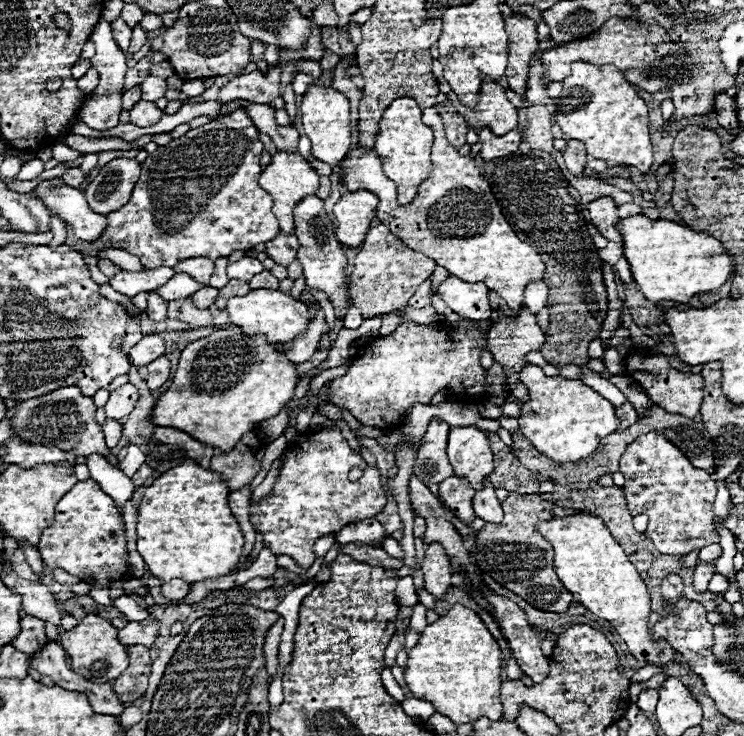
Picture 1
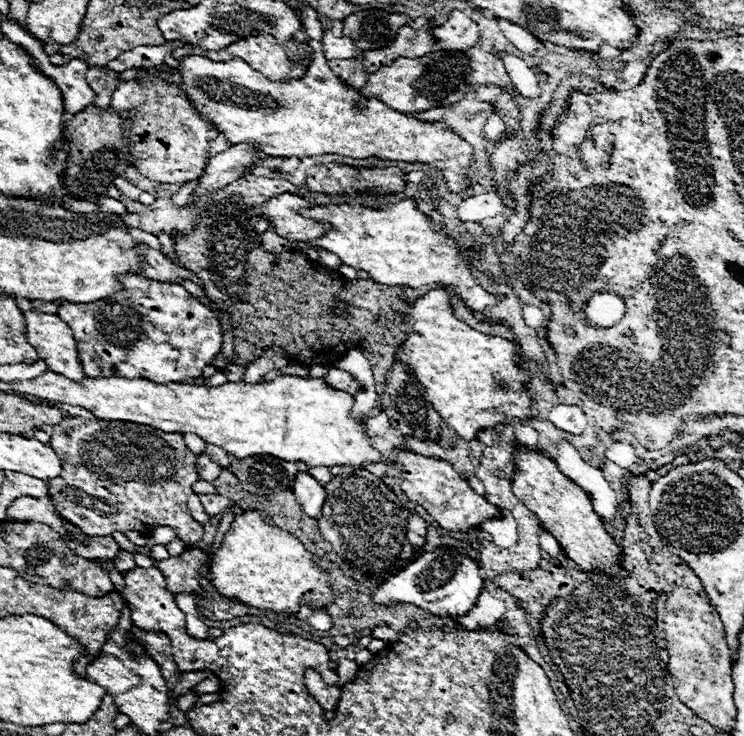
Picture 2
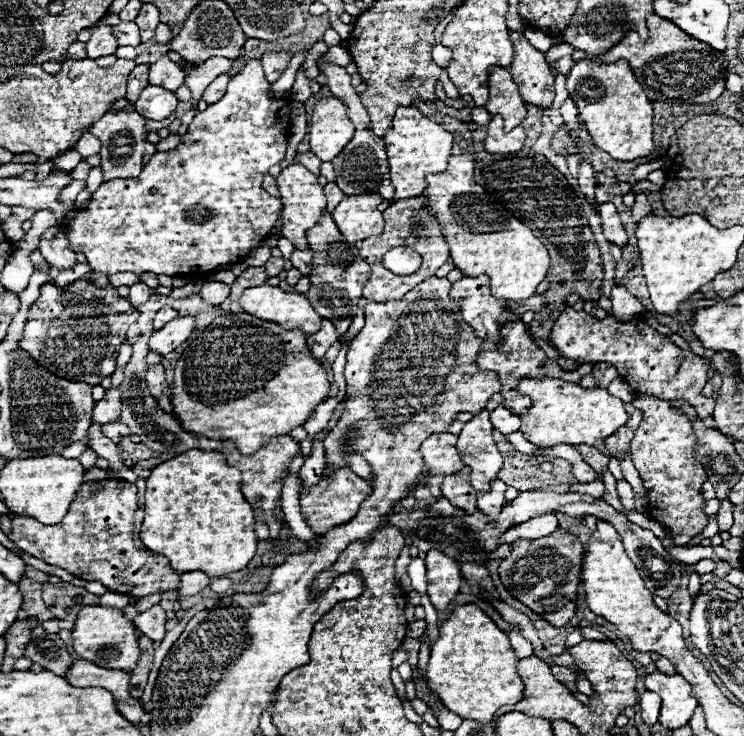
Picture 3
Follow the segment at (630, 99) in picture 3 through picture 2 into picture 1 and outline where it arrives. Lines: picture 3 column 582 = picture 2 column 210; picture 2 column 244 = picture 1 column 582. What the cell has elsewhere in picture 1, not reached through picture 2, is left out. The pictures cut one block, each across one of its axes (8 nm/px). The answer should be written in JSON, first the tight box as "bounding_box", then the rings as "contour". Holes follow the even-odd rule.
{"bounding_box":[554,62,652,172],"contour":[[[574,62],[572,74],[562,80],[562,94],[554,100],[556,122],[562,132],[586,144],[592,158],[604,160],[610,166],[634,166],[648,172],[652,166],[652,144],[648,136],[648,108],[636,94],[624,74],[612,66],[594,66],[588,62]]]}

